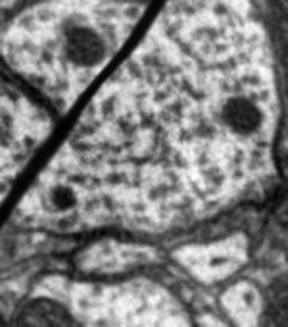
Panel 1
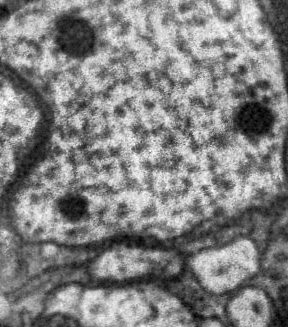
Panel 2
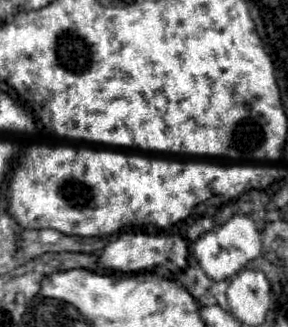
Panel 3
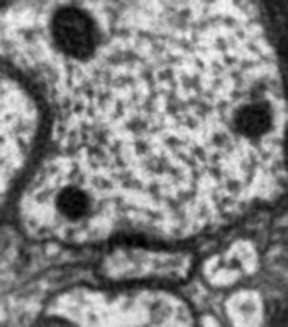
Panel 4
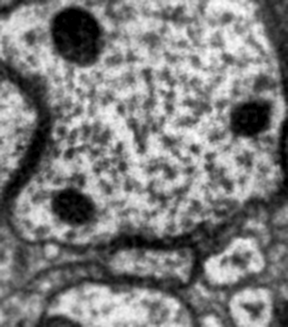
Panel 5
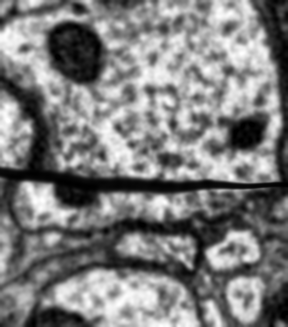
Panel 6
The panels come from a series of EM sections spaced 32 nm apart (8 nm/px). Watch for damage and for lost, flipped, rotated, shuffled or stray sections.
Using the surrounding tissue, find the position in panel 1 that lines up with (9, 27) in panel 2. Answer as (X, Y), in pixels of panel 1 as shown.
(13, 31)

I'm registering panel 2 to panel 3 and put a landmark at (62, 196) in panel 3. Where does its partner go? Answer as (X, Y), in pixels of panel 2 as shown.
(59, 209)

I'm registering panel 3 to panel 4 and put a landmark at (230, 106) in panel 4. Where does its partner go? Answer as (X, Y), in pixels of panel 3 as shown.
(224, 120)

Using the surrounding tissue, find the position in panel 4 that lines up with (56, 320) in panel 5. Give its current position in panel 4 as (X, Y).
(55, 321)

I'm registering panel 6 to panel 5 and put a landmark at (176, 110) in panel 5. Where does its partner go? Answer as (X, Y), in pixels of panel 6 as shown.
(180, 126)

